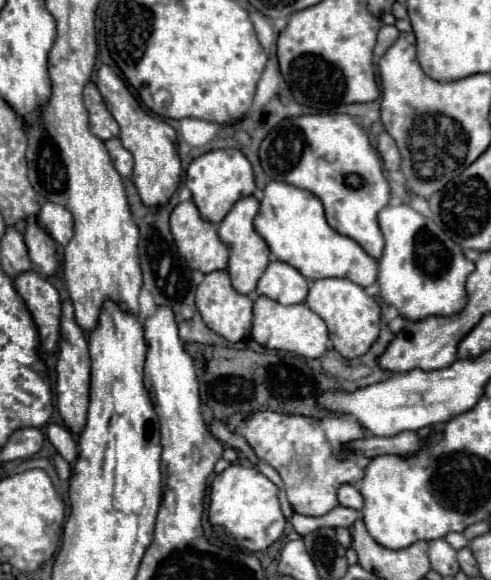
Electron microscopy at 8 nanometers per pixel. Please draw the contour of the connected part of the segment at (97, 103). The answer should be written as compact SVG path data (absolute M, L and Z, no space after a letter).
M88 82L84 88L84 104L90 112L90 132L96 134L100 140L116 138L120 128L118 128L116 120L112 118L110 110L106 108L96 84L92 84L92 82Z

